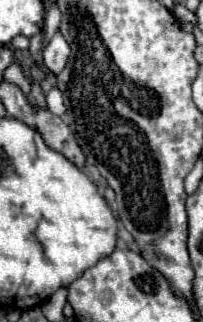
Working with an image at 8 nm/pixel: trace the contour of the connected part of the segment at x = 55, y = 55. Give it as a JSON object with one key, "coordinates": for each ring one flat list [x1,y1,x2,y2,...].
{"coordinates":[[57,31,43,51,43,63,51,73,59,75,69,59,69,53,71,53,71,47,69,47,67,39,61,35,61,31]]}

